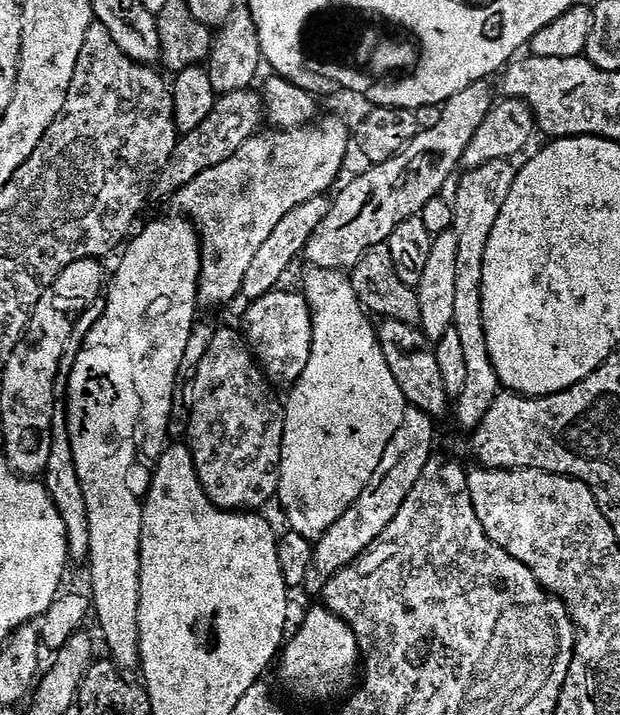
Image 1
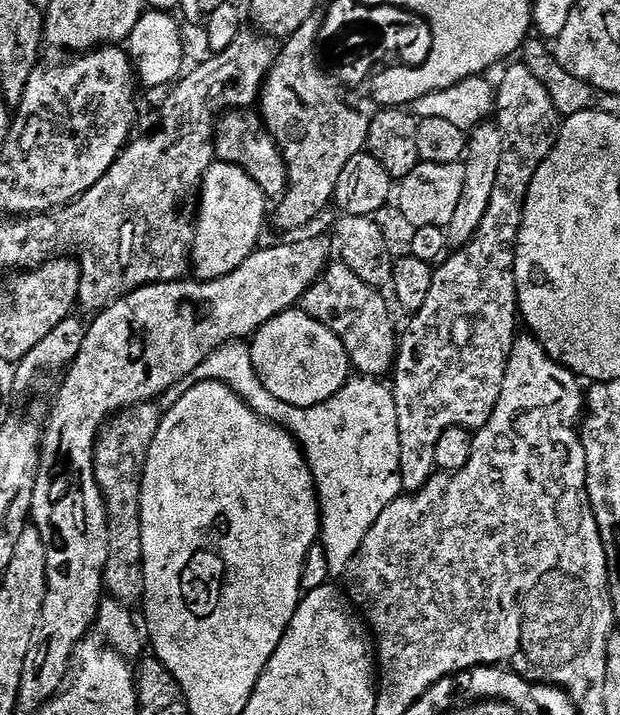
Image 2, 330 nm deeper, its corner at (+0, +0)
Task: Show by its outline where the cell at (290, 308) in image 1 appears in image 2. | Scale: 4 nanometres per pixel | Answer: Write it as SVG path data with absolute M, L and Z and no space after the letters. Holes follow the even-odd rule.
M303 310L277 312L256 329L250 347L252 369L258 374L262 386L290 408L321 404L350 378L348 355L340 339Z

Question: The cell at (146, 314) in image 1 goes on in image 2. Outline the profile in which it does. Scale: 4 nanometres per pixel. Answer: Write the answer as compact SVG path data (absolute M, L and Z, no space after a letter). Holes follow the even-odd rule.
M216 162L202 177L199 198L200 217L194 220L196 237L190 240L190 264L201 281L217 280L233 272L251 252L257 251L266 197L244 168Z

